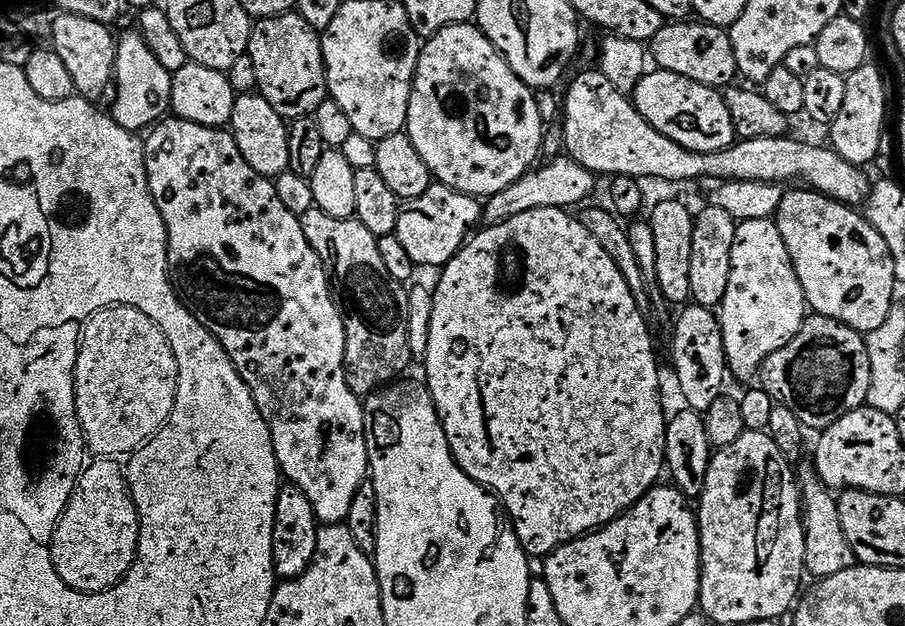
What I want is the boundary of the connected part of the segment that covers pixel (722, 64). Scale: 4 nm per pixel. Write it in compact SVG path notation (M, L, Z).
M668 22L651 41L650 52L657 69L682 74L702 86L724 90L737 79L736 54L732 37L725 29L703 22Z

